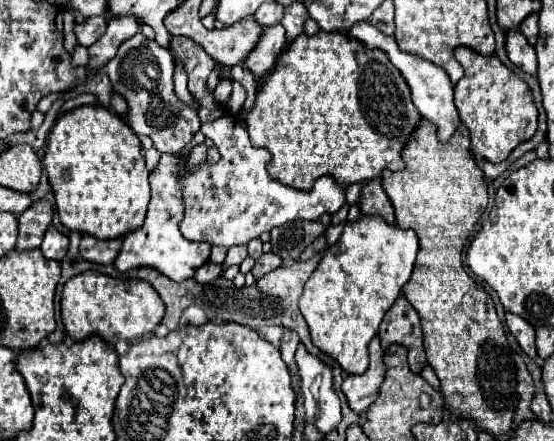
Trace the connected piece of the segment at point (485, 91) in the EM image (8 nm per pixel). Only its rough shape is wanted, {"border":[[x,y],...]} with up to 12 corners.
{"border":[[458,47],[470,151],[500,163],[536,133],[530,87]]}

